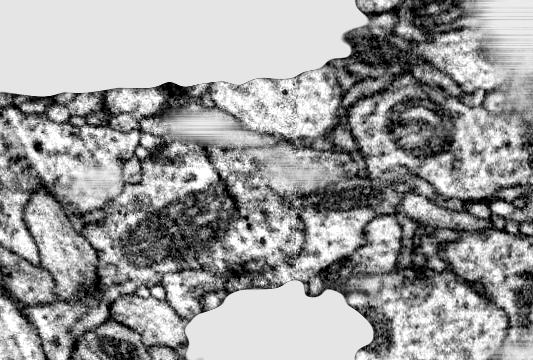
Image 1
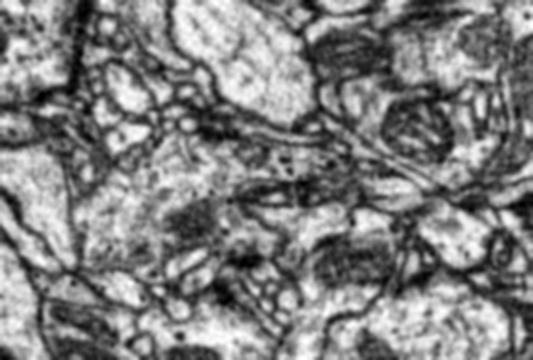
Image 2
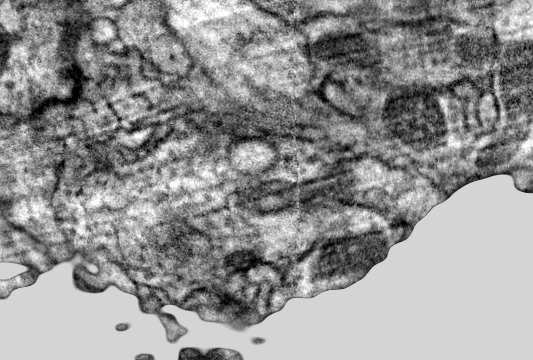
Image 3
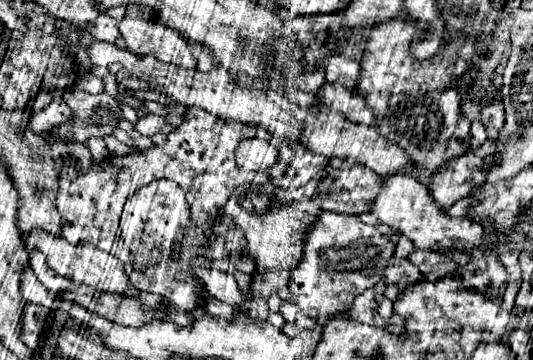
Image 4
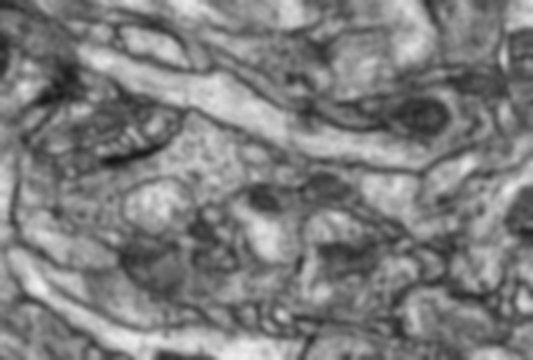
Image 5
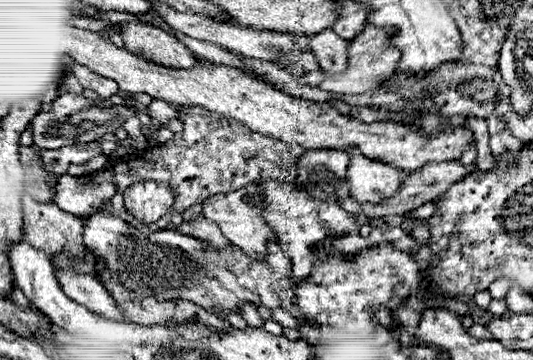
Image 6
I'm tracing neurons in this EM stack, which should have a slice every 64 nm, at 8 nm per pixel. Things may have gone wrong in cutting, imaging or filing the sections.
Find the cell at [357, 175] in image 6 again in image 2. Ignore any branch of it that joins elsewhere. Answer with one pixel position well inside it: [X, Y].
[456, 234]

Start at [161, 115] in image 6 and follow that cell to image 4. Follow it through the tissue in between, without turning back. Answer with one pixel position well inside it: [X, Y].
[150, 123]

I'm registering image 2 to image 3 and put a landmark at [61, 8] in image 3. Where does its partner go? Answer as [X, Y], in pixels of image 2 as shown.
[61, 1]

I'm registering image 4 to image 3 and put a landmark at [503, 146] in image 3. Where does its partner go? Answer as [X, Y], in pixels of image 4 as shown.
[507, 153]

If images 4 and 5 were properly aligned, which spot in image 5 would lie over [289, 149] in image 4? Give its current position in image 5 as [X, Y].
[285, 152]

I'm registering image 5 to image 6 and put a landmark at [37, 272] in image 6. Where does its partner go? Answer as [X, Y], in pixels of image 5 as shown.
[28, 267]

